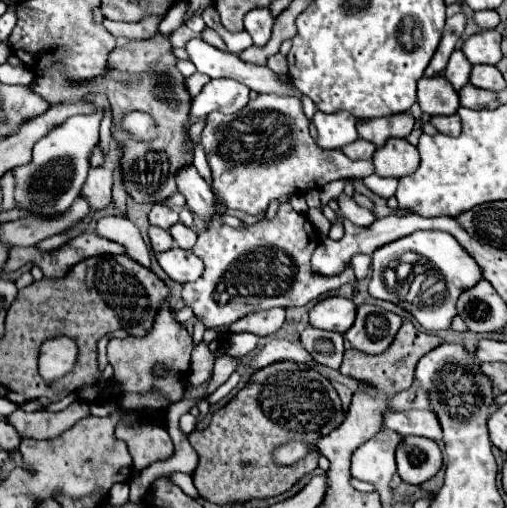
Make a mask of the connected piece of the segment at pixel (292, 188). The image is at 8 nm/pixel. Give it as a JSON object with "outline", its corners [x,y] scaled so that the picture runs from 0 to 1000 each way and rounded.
{"outline":[[[517,183],[501,199],[493,199],[477,219],[462,226],[414,222],[406,230],[406,250],[398,258],[398,289],[418,333],[426,388],[434,388],[450,411],[485,415],[497,423],[521,419],[529,400],[572,380],[604,380],[611,372],[635,372],[643,360],[663,352],[718,352],[738,341],[734,317],[698,317],[686,313],[675,297],[635,297],[619,281],[607,258],[607,234],[596,222],[596,207],[588,191],[576,187],[540,187]]]}

